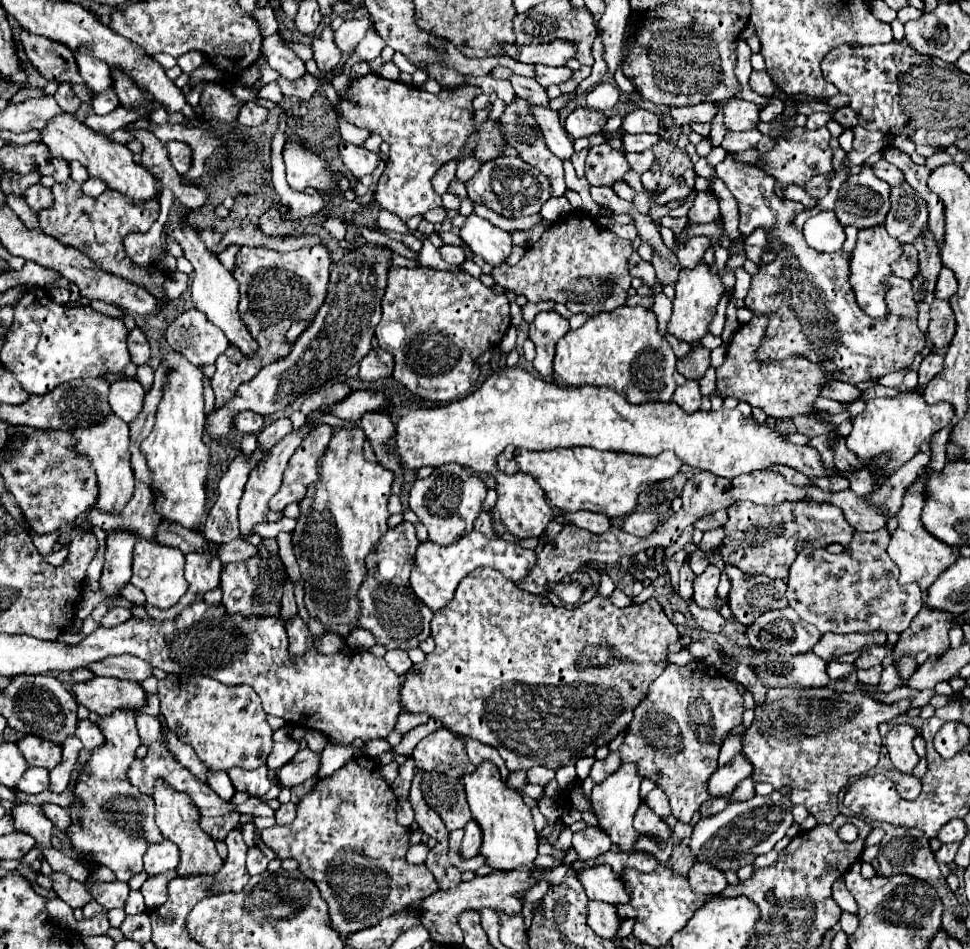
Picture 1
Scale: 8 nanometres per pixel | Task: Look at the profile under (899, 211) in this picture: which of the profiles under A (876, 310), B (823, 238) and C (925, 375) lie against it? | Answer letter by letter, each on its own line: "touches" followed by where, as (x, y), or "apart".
A: touches (891, 235)
B: apart
C: apart

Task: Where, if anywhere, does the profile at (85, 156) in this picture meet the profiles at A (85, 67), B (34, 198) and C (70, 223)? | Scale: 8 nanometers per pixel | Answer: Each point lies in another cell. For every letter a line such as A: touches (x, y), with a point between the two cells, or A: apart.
A: apart
B: apart
C: touches (131, 199)

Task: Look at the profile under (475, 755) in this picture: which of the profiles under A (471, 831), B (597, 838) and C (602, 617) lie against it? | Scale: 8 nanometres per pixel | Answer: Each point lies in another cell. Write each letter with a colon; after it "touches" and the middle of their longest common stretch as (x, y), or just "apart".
A: apart
B: apart
C: touches (483, 743)

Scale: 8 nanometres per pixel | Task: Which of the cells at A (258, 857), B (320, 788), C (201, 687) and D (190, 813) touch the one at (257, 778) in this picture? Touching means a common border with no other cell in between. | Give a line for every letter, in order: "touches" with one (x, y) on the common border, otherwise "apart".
A: apart
B: apart
C: touches (244, 768)
D: apart

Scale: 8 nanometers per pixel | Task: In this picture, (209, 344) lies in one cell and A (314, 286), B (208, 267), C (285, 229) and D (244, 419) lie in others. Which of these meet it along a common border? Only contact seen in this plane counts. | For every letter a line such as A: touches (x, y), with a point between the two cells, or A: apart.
A: touches (219, 355)
B: touches (213, 323)
C: apart
D: apart

